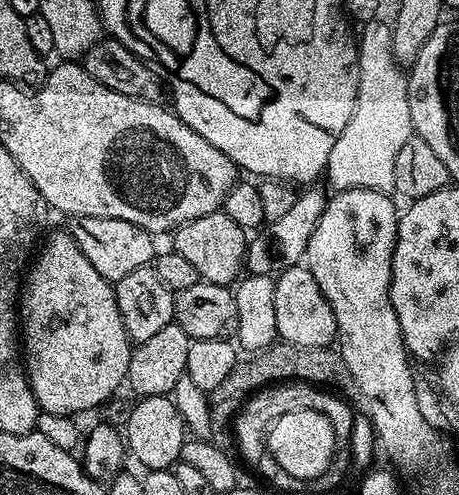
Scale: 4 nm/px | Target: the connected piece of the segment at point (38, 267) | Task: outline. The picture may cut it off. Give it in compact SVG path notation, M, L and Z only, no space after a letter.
M68 229L55 231L39 254L40 250L32 259L19 290L19 334L23 339L23 365L38 407L44 413L78 416L84 410L103 405L123 386L131 353L129 334L123 328L123 316L119 316L114 283L95 270Z

